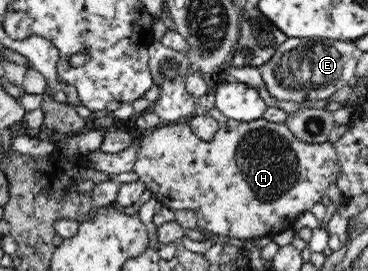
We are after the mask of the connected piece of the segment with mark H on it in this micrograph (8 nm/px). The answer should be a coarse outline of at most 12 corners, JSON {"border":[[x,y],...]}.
{"border":[[260,118],[152,129],[134,172],[208,236],[292,230],[341,177]]}

